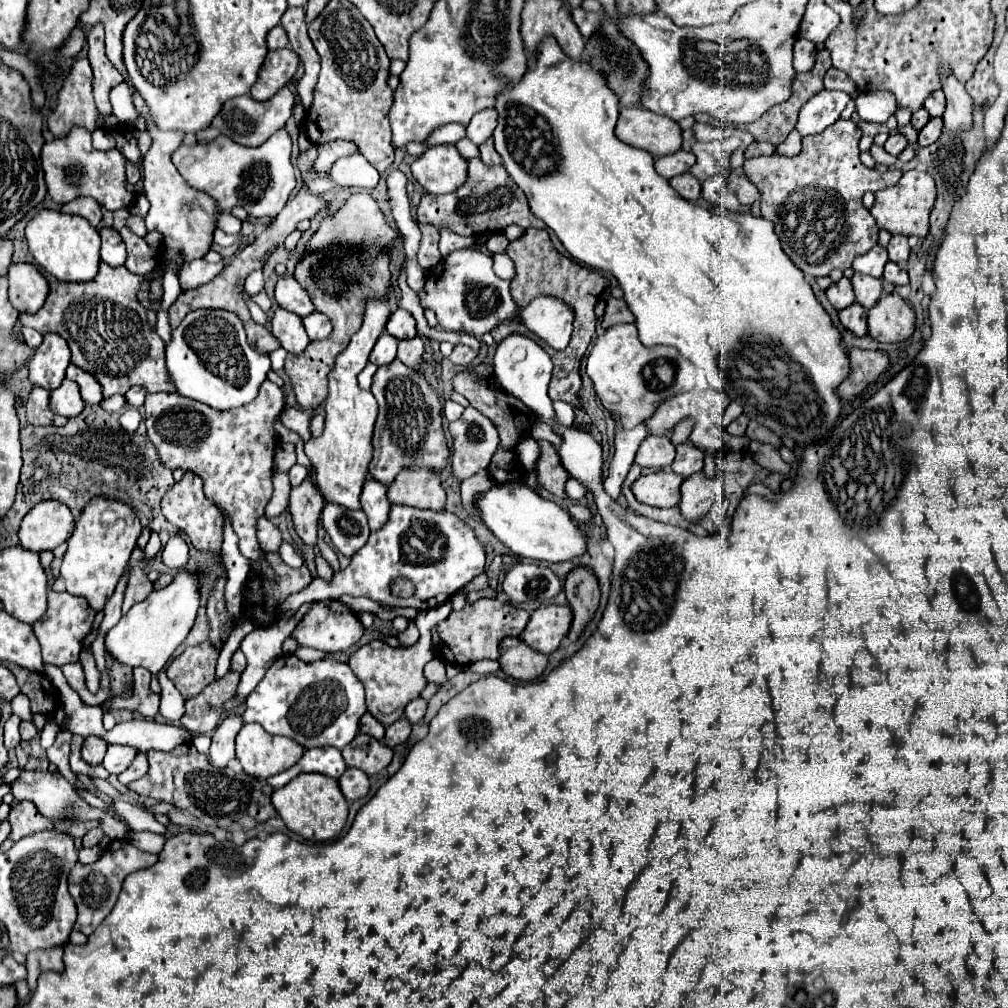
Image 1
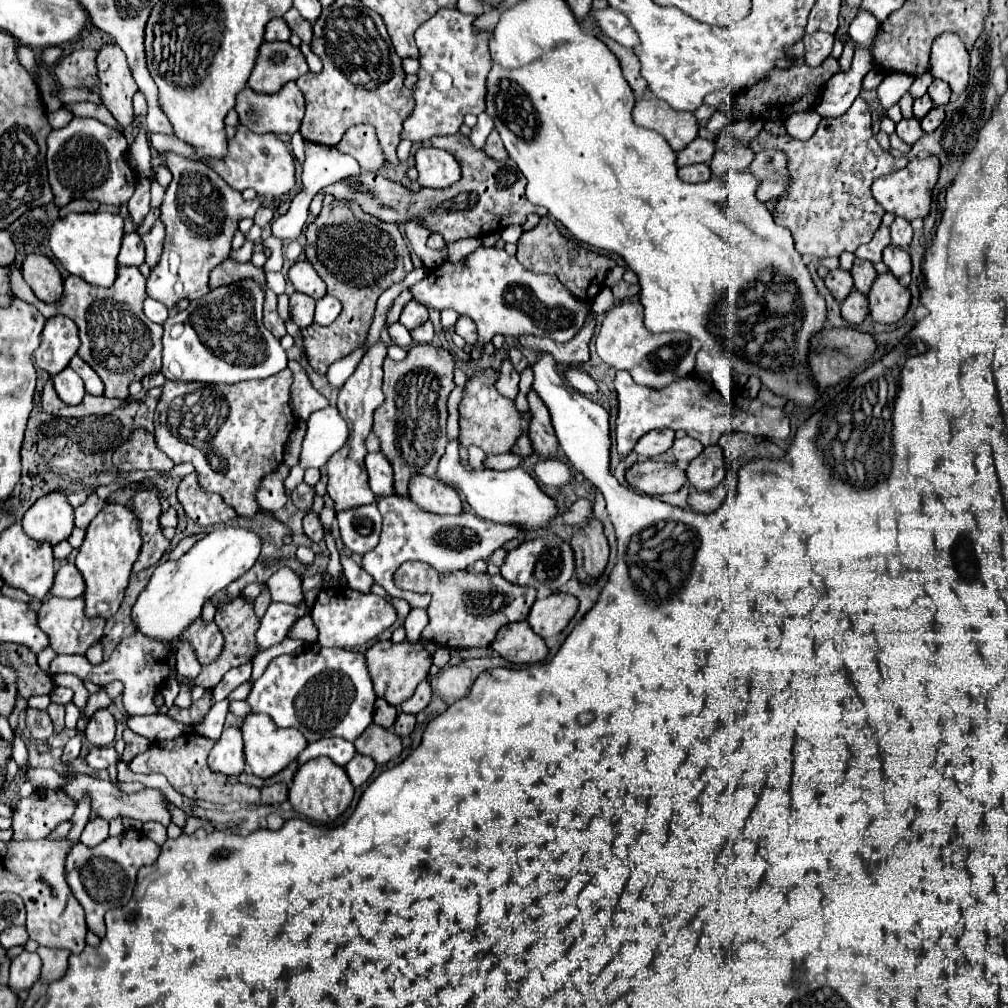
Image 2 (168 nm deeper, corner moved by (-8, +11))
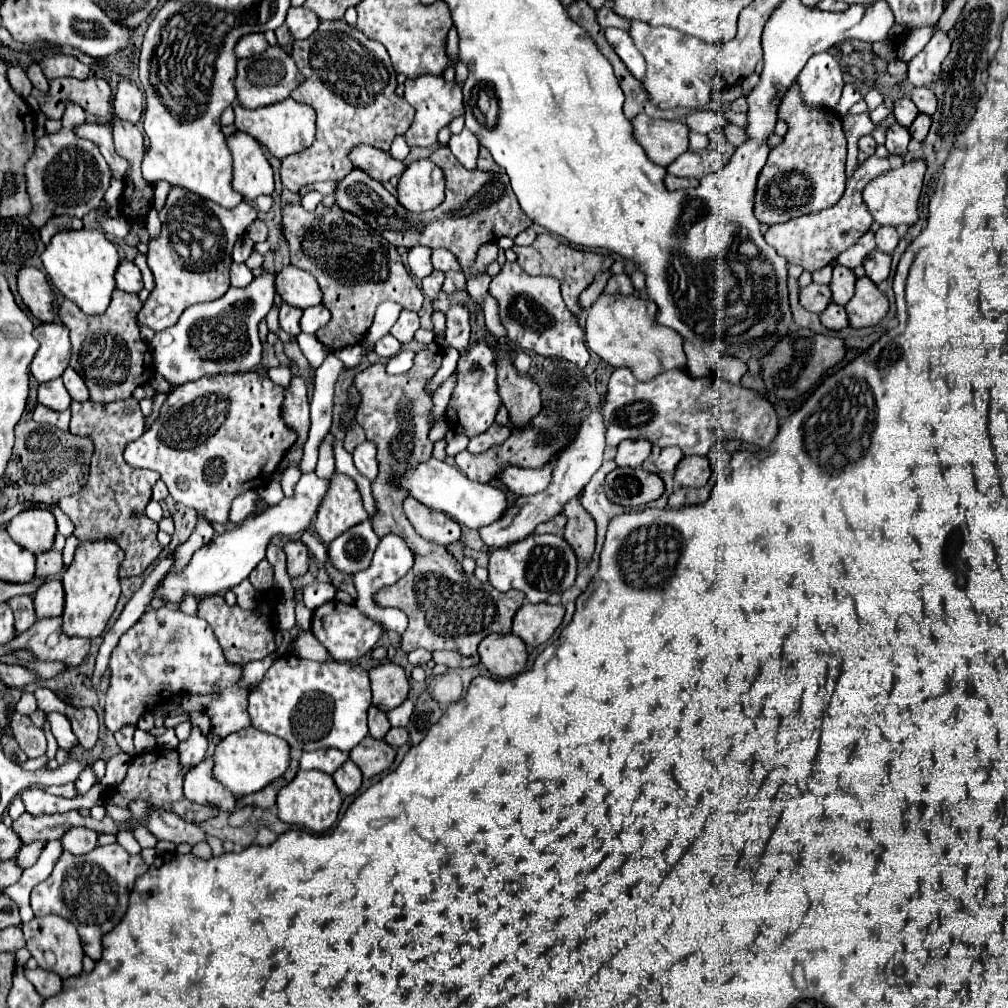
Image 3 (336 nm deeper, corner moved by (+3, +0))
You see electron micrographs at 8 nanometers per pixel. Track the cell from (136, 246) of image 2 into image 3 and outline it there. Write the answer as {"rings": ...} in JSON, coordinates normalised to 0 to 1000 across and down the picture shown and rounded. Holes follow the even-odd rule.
{"rings":[[[123,258],[115,270],[115,286],[127,292],[137,292],[141,288],[141,272],[133,260]]]}

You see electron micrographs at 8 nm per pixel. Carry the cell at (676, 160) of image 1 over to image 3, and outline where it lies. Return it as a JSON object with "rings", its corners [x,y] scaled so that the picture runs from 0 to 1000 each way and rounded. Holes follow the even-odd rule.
{"rings":[[[683,149],[663,165],[663,171],[671,173],[671,175],[683,175],[683,177],[694,179],[698,175],[698,159],[692,151]]]}

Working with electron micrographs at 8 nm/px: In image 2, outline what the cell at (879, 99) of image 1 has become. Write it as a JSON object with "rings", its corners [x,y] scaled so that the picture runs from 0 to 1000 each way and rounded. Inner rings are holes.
{"rings":[[[898,72],[878,74],[878,78],[870,86],[870,98],[872,98],[874,106],[882,108],[888,102],[892,102],[892,98],[902,90],[904,82],[906,82],[906,78],[902,74],[898,74]]]}

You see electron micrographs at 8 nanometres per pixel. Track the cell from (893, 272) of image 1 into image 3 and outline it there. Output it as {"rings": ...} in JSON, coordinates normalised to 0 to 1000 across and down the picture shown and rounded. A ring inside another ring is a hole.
{"rings":[[[865,248],[859,258],[857,258],[857,268],[859,268],[859,274],[867,280],[867,282],[873,282],[881,276],[883,272],[883,254],[873,250],[873,248]]]}

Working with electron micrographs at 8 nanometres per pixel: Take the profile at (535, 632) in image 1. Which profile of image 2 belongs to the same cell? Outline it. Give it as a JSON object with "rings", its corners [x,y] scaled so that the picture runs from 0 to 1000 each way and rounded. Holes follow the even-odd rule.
{"rings":[[[549,588],[541,594],[531,596],[523,616],[527,618],[529,626],[535,632],[545,634],[555,630],[564,620],[564,616],[572,608],[572,602],[574,602],[572,592],[563,588]]]}

